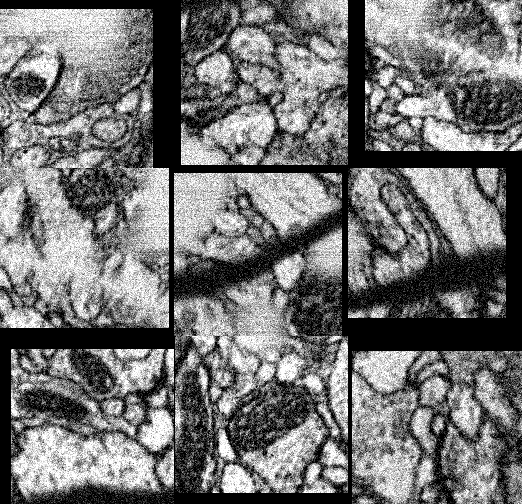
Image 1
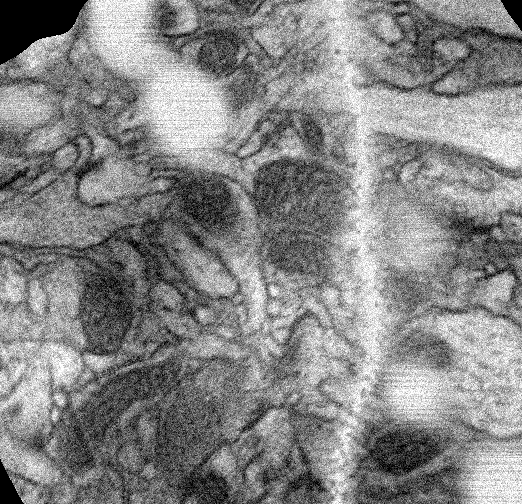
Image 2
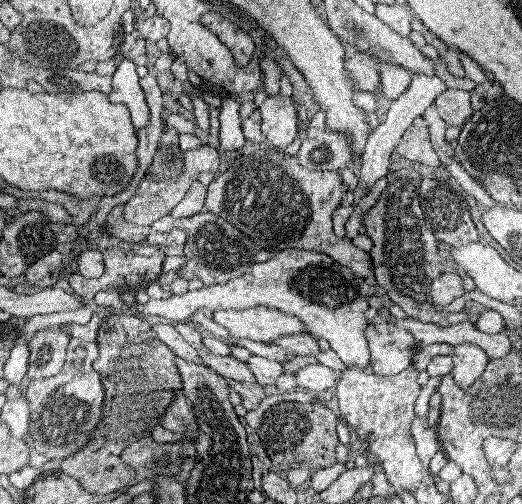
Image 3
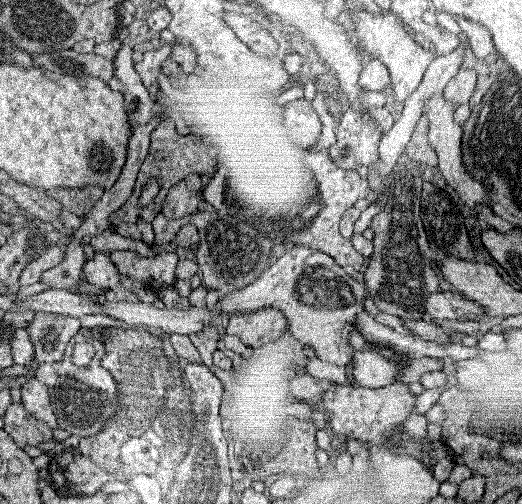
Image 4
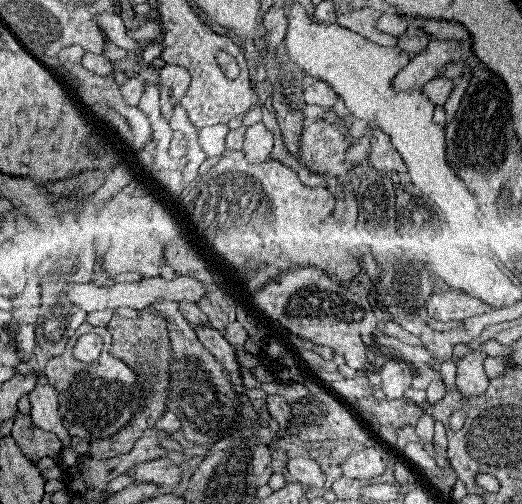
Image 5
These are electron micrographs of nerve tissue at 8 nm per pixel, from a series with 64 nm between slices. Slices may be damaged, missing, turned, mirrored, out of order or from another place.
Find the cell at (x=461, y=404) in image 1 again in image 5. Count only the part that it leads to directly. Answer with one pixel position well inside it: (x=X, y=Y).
(x=472, y=381)

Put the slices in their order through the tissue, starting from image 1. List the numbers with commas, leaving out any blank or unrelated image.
1, 2, 3, 4, 5

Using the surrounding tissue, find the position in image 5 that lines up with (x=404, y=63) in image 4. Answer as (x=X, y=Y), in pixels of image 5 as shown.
(x=358, y=75)

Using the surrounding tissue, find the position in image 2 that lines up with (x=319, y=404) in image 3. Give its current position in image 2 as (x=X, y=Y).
(x=101, y=264)

